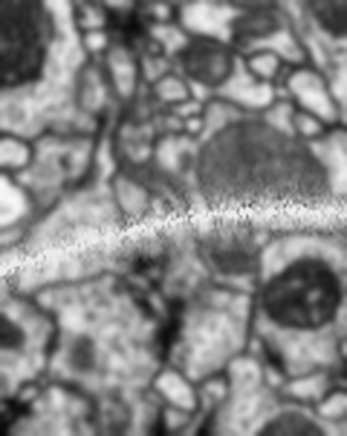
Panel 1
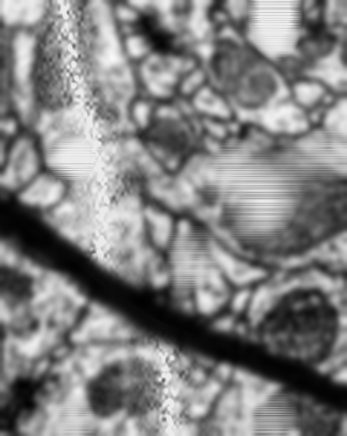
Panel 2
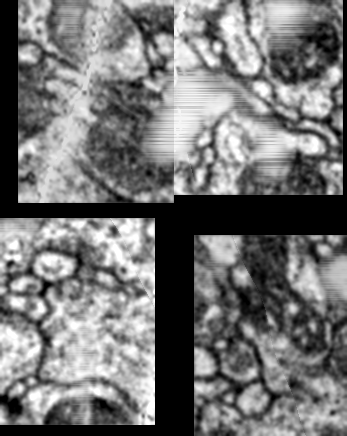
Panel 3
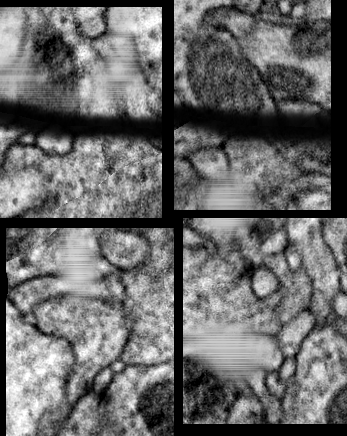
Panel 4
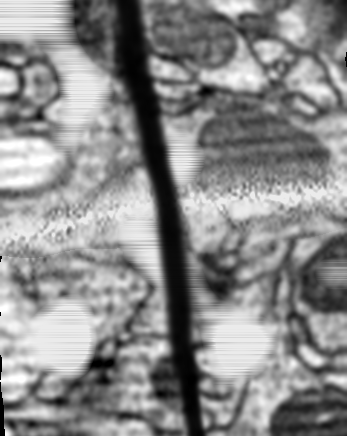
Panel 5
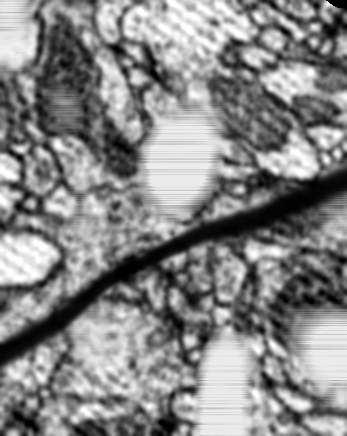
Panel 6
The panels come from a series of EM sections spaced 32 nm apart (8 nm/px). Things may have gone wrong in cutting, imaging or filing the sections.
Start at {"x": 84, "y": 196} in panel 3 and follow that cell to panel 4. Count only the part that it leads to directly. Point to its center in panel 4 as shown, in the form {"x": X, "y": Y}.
{"x": 256, "y": 168}

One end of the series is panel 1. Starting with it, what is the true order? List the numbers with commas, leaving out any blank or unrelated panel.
1, 2, 5, 6, 4, 3

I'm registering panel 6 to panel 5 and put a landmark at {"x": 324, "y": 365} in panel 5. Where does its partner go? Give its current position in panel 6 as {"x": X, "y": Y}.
{"x": 305, "y": 410}

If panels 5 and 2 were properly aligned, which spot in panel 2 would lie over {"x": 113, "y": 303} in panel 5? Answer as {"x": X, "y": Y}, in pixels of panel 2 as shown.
{"x": 56, "y": 313}

